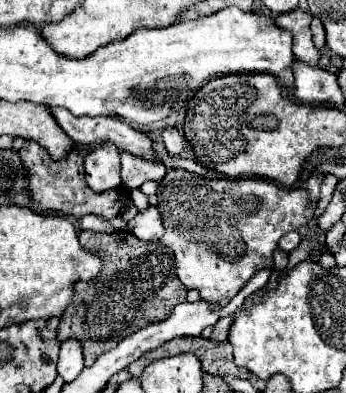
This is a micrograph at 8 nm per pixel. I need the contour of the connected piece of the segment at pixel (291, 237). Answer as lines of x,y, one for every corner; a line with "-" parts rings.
292,231
279,240
278,248
286,253
291,253
291,251
295,250
299,246
300,242
301,236
299,233

